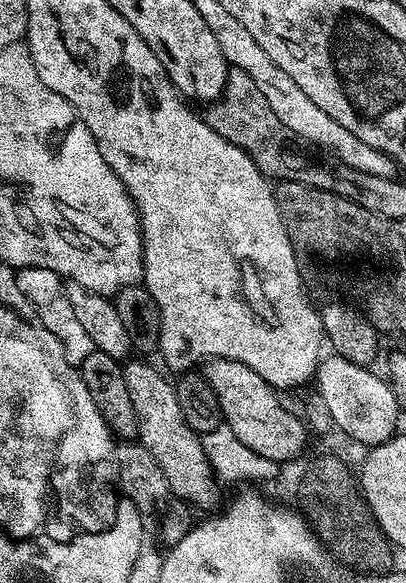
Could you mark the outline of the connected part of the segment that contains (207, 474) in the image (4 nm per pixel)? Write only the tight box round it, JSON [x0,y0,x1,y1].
[122,362,223,513]

